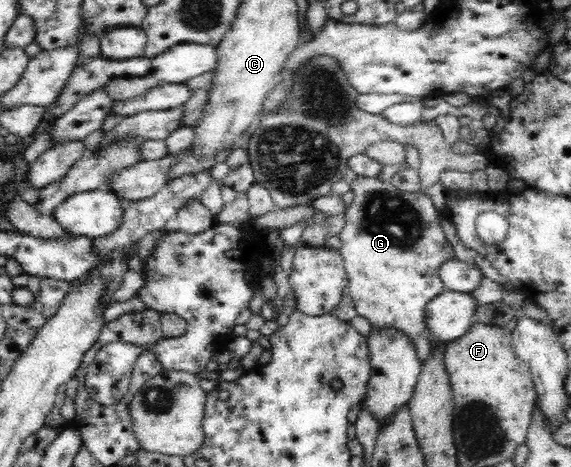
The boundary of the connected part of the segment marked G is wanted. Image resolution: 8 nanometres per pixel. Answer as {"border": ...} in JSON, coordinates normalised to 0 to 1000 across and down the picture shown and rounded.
{"border":[[[625,377],[613,390],[620,428],[608,439],[601,467],[604,482],[592,507],[597,514],[594,537],[604,557],[608,582],[606,632],[618,645],[625,677],[646,685],[653,707],[671,707],[687,700],[709,715],[727,749],[730,767],[743,775],[755,762],[755,730],[741,717],[746,696],[746,655],[755,640],[779,623],[771,597],[769,576],[783,555],[797,552],[793,527],[783,518],[783,505],[772,488],[776,463],[765,454],[762,439],[744,407],[734,411],[702,409],[685,392],[664,381]]]}

